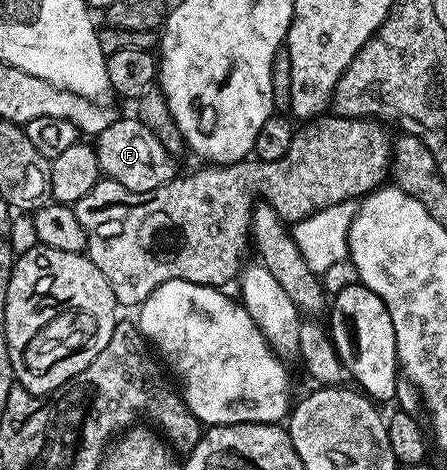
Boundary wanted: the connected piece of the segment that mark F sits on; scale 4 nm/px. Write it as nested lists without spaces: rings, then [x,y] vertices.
[[[135,117],[115,118],[114,123],[93,140],[92,146],[99,172],[105,178],[124,185],[124,189],[132,189],[132,193],[148,193],[152,189],[160,189],[176,177],[176,159],[169,155],[164,145],[160,145],[152,129],[142,125]]]

